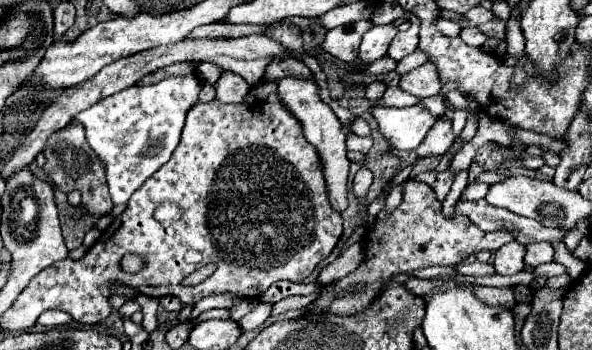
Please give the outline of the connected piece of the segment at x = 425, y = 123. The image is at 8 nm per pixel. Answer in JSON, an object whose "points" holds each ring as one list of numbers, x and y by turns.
{"points":[[423,106,373,108,381,134,399,150,417,150,437,118]]}

